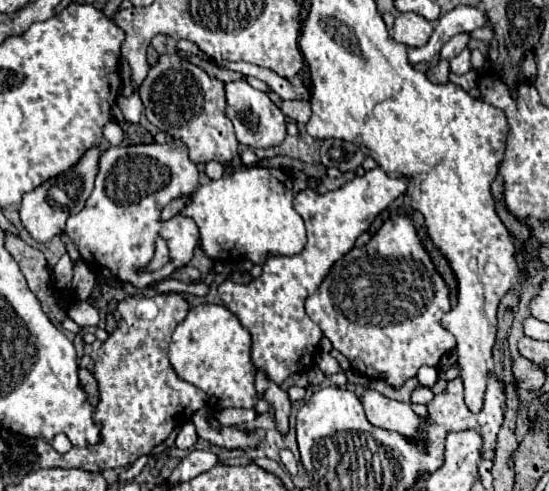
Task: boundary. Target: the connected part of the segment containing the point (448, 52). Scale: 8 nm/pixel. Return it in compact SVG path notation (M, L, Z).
M462 33L462 35L456 35L456 37L452 37L448 43L444 43L444 47L442 47L442 51L440 51L440 57L442 59L454 59L464 47L466 47L466 43L468 43L468 35L466 33Z

